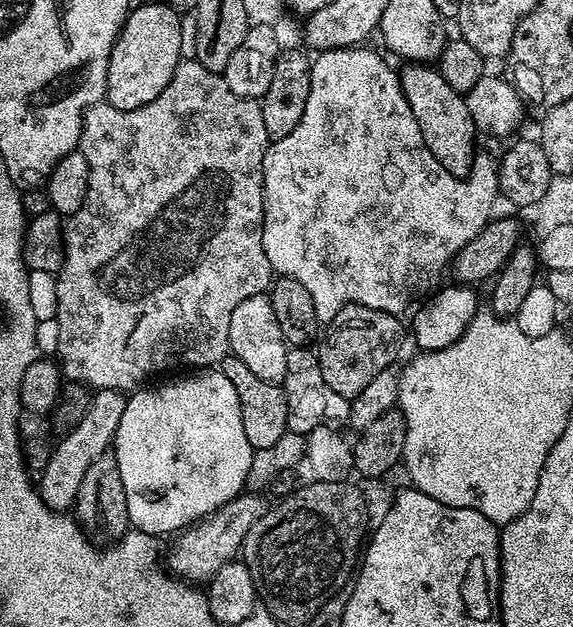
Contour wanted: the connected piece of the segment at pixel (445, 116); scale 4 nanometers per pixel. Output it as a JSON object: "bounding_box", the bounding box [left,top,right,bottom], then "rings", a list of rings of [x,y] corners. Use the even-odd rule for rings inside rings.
{"bounding_box":[400,63,476,177],"rings":[[[406,63],[400,69],[402,90],[408,99],[408,107],[412,107],[412,115],[420,123],[422,142],[432,151],[436,160],[448,163],[454,176],[465,177],[475,164],[474,136],[476,130],[472,111],[468,111],[465,96],[458,93],[448,79],[430,63]]]}

